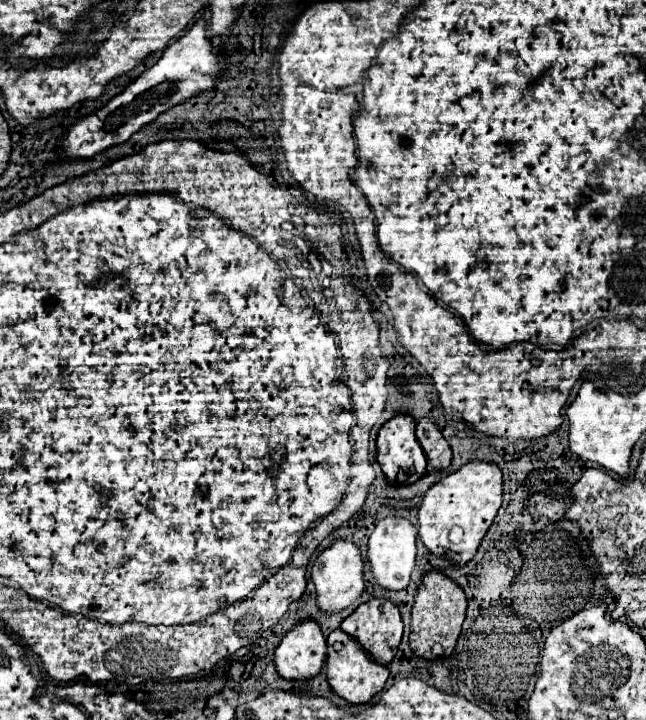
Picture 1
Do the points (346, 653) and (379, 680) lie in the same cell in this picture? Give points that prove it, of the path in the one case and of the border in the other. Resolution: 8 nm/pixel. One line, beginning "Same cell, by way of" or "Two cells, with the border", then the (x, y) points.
Same cell, by way of (356, 658)

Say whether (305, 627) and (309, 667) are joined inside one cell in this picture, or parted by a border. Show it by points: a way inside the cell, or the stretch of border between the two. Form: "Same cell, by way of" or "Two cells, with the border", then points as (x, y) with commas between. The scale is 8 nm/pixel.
Same cell, by way of (302, 648)

